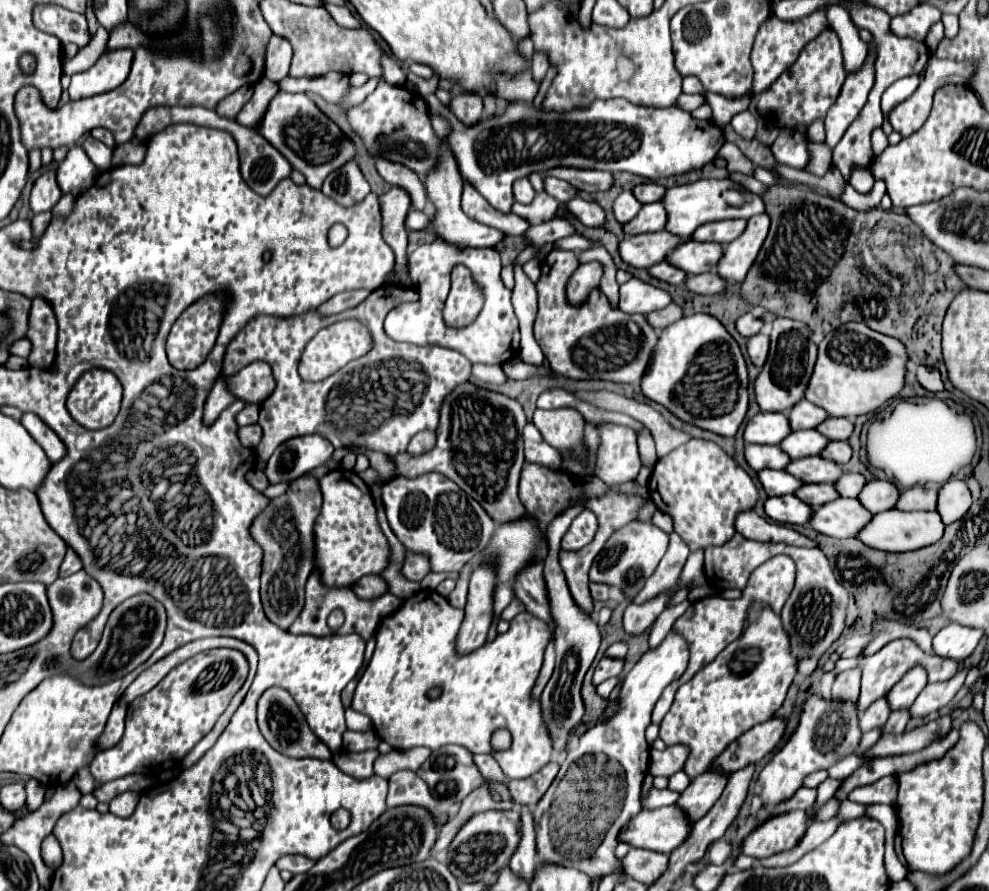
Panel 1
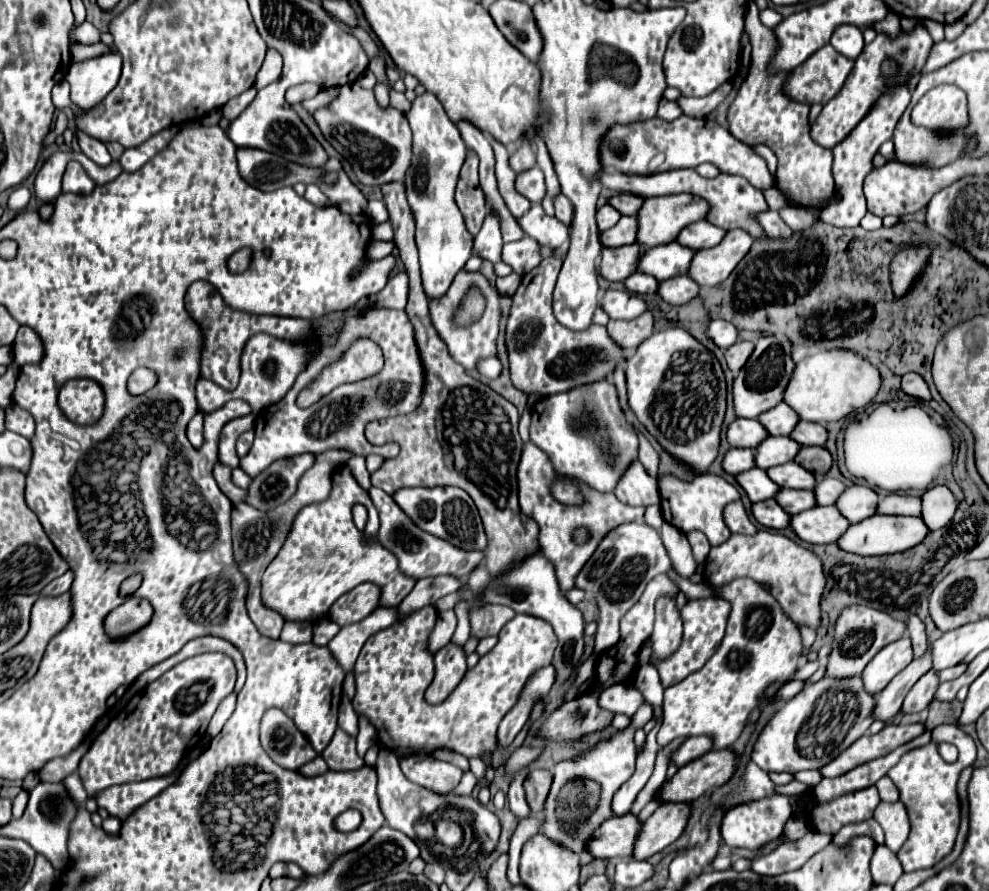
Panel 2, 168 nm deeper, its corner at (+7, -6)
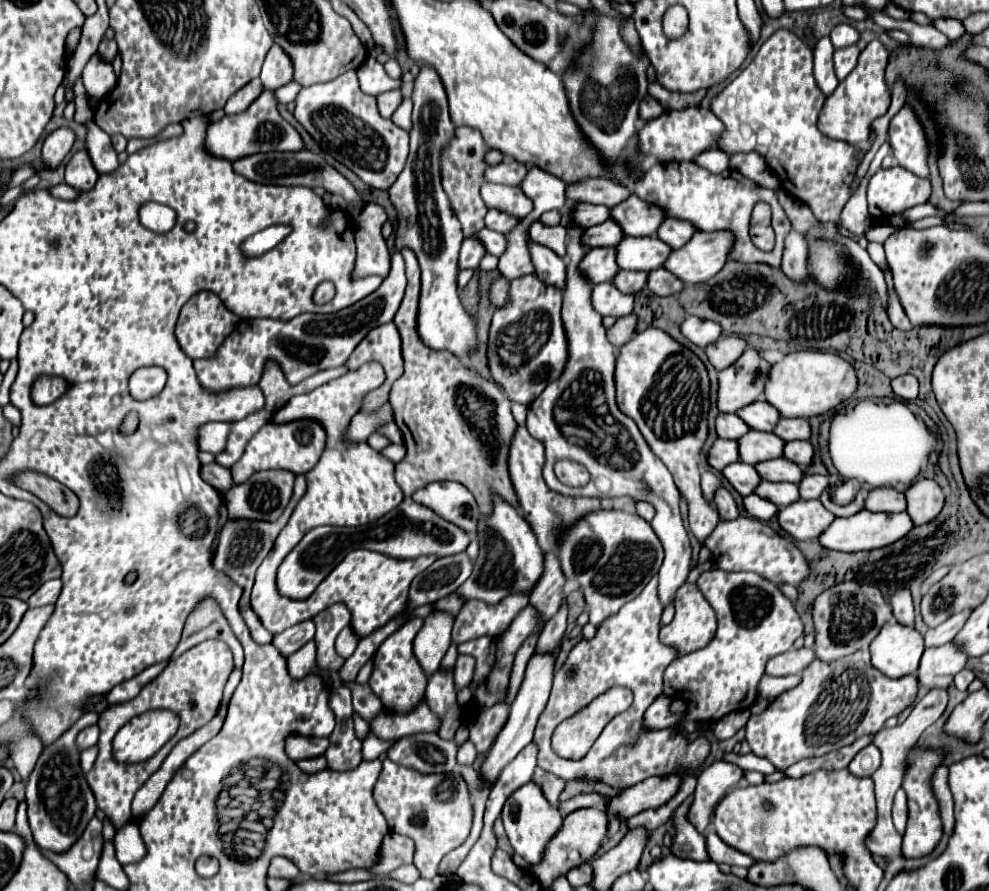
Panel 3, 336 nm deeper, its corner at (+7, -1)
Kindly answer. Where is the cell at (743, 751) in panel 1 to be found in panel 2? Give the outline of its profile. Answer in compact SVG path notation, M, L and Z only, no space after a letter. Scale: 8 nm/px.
M712 750L706 756L678 768L670 780L664 780L654 798L662 804L698 800L708 788L726 784L734 768L736 756L730 750Z

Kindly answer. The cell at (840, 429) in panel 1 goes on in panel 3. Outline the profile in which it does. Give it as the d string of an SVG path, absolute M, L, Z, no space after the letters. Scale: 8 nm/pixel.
M782 417L780 423L776 425L774 433L782 437L784 441L794 441L794 439L810 439L812 429L806 419L786 419Z

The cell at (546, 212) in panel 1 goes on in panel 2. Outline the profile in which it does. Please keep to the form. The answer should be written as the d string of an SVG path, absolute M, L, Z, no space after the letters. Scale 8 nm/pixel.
M532 204L532 208L522 218L518 218L518 224L540 246L546 246L552 250L562 248L568 240L566 224L562 224L558 218L546 216L540 204Z

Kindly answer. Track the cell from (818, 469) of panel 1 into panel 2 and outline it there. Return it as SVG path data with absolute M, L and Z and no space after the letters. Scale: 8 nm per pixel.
M786 462L774 468L766 470L770 480L776 482L780 488L804 488L804 490L814 490L816 478L812 472L804 470L796 462Z

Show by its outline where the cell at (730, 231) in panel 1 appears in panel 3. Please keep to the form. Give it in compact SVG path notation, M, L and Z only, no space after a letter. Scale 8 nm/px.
M666 219L658 229L658 237L672 249L678 249L684 247L696 231L698 229L692 223L686 223L684 219Z

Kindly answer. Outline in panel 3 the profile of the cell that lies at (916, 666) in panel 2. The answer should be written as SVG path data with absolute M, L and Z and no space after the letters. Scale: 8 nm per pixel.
M962 611L952 615L948 621L944 621L940 627L928 629L928 633L924 635L924 647L940 647L942 643L948 643L954 639L954 635L962 629L962 625L966 623L970 611Z

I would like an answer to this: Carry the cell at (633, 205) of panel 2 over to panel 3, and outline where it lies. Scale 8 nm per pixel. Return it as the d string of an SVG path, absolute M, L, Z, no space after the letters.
M586 179L580 183L572 183L566 189L566 197L574 201L586 201L586 203L600 203L606 207L616 207L624 199L630 197L630 191L626 185L610 181L610 179Z

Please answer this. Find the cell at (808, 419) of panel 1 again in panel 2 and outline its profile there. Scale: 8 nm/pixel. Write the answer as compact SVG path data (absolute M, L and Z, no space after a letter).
M780 402L768 412L762 412L758 416L758 422L770 436L788 436L794 430L794 424L798 424L798 416L794 416L794 410L790 410L788 404Z

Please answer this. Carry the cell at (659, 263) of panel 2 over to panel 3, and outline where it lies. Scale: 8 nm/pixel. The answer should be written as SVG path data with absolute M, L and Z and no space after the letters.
M656 235L644 239L624 237L622 243L616 247L616 251L620 269L644 273L662 267L662 263L666 263L666 259L670 257L670 245L662 243L662 239L658 239Z

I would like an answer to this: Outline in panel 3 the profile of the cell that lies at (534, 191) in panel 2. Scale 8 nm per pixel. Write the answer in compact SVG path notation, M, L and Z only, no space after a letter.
M506 157L500 165L488 167L484 177L486 177L486 181L492 181L492 183L502 183L502 185L518 187L522 183L522 179L526 177L526 171L528 171L526 163L520 163L516 159Z

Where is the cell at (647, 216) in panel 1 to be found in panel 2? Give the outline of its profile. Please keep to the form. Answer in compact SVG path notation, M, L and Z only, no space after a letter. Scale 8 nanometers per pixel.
M622 216L616 226L600 232L600 242L606 248L618 248L618 246L634 244L636 242L636 218L634 216Z

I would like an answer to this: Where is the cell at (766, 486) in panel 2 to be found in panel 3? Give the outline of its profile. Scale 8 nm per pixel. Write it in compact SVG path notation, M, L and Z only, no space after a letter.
M742 461L728 465L722 473L724 473L724 477L734 485L734 489L736 489L742 497L752 495L752 493L756 491L758 483L762 481L762 477L758 475L758 471L756 471L752 465L742 463Z

